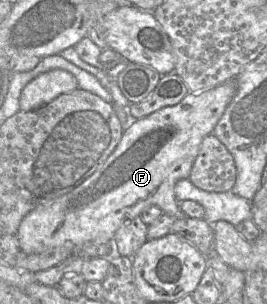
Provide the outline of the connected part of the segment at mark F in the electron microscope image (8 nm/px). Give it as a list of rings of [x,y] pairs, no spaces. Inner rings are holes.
[[[227,81],[203,92],[188,93],[174,106],[164,107],[146,117],[131,120],[114,151],[90,177],[72,191],[43,207],[38,207],[22,219],[17,235],[20,249],[25,254],[38,254],[61,246],[113,241],[118,228],[126,220],[140,216],[148,206],[157,206],[172,218],[186,217],[175,197],[175,185],[179,180],[189,178],[203,139],[213,133],[236,90],[235,81]]]

